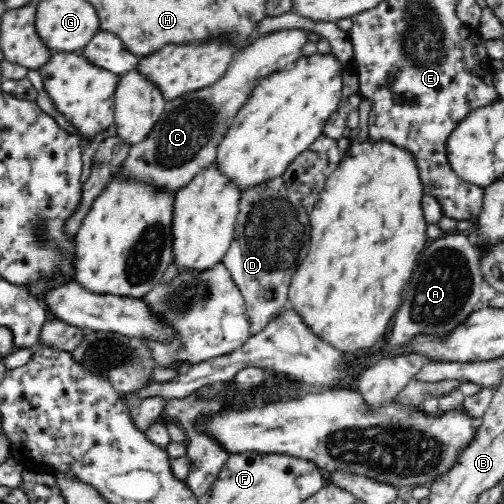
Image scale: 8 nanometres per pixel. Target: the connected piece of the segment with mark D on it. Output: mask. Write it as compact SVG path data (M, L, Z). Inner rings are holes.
M323 134L302 154L298 154L282 174L242 189L239 213L235 224L235 239L227 248L222 261L230 271L236 286L244 295L250 317L250 335L262 330L272 315L288 306L288 293L292 277L310 250L310 211L318 200L320 190L324 188L324 182L336 170L341 158L337 141Z

